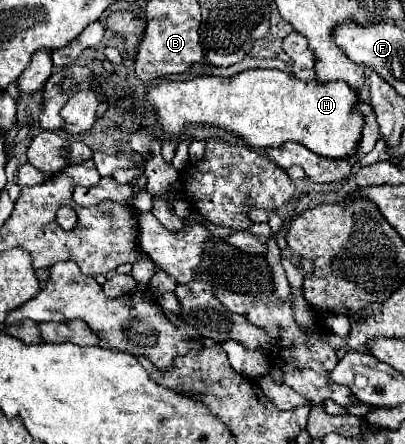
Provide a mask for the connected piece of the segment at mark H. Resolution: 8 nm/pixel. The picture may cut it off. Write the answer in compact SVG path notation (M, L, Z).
M244 70L238 72L230 78L222 76L198 76L192 80L182 80L182 82L162 82L158 86L148 88L146 100L154 106L158 122L168 130L172 138L182 136L186 124L206 124L214 128L224 128L228 132L234 132L240 136L248 146L252 148L268 148L276 146L280 148L282 144L294 140L312 150L318 156L324 158L350 158L358 150L360 142L360 130L364 126L364 116L360 116L354 108L360 102L358 90L350 88L346 82L318 82L310 80L304 82L296 78L294 74L282 72L282 70Z

